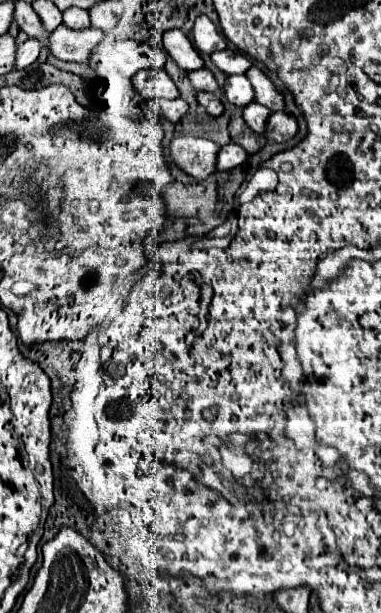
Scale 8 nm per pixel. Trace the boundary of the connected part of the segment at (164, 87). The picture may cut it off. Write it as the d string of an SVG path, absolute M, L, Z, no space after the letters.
M158 68L140 70L132 76L130 82L132 82L132 88L146 100L178 98L178 88L172 84L172 80L168 78L168 74L164 70L158 70Z

